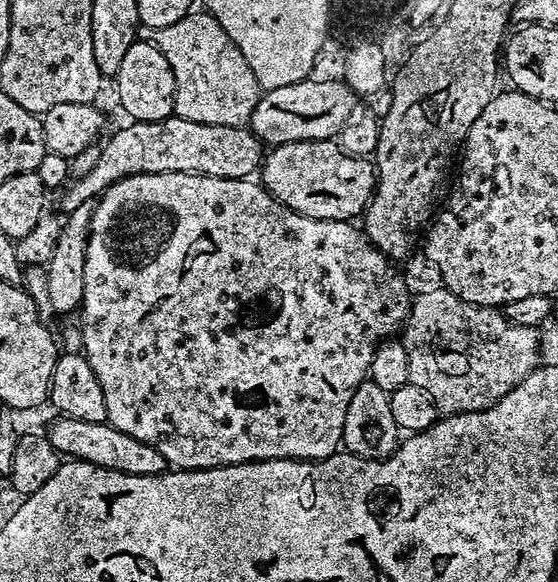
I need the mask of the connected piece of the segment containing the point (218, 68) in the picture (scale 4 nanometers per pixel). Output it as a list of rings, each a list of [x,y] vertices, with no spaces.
[[[191,21],[176,32],[149,39],[155,53],[166,62],[175,93],[173,121],[193,130],[237,135],[252,116],[256,105],[254,85],[244,68],[244,60],[224,40],[209,21]]]

